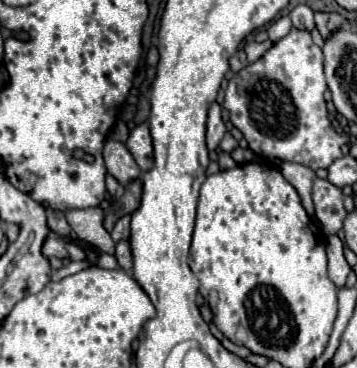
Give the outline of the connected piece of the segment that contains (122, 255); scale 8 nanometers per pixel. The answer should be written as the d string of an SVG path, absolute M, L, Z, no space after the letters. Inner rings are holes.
M118 241L114 255L116 255L116 259L118 259L122 269L130 269L132 267L132 251L130 251L130 243L128 241Z

